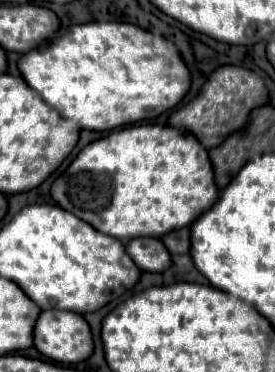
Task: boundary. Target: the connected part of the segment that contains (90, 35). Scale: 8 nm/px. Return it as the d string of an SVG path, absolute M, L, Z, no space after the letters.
M122 21L73 25L45 47L25 53L19 69L47 103L89 131L155 119L179 105L191 87L189 67L171 41Z

